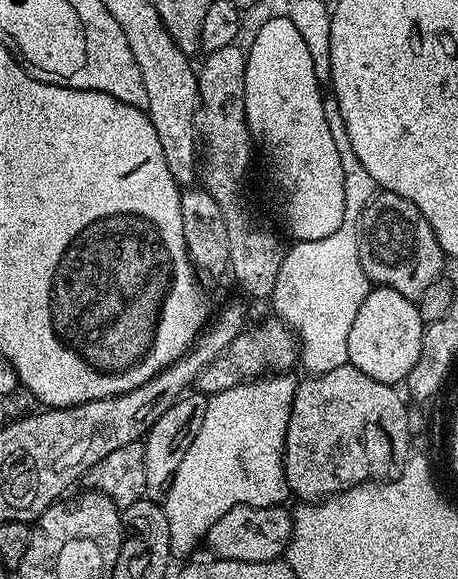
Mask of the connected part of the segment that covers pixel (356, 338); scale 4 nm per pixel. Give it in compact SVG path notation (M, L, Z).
M370 288L355 314L355 323L351 323L351 335L347 335L349 364L363 371L363 375L379 379L379 383L396 386L397 381L408 378L419 359L425 327L420 308L410 298L394 289Z

